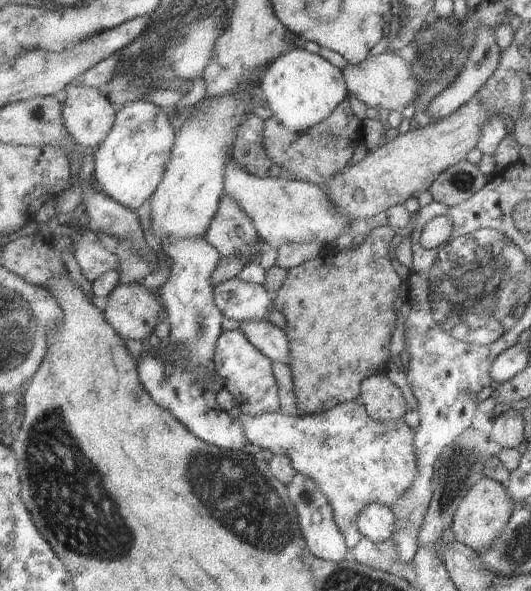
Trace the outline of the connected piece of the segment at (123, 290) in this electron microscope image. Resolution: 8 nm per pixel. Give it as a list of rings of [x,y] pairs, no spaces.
[[[120,283],[110,293],[110,296],[107,296],[104,313],[108,322],[117,330],[118,334],[122,335],[122,338],[126,340],[144,340],[154,332],[154,328],[158,326],[158,323],[165,320],[165,300],[159,289],[146,288],[146,286],[139,283]]]

